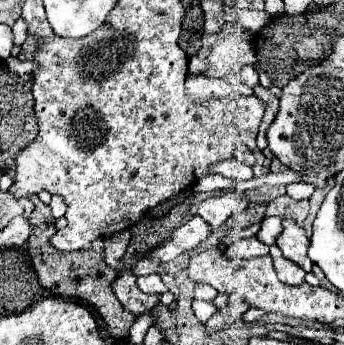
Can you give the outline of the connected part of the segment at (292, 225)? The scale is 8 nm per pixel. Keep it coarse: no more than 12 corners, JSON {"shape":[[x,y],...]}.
{"shape":[[283,218],[277,246],[285,258],[311,272],[309,238],[293,218]]}

